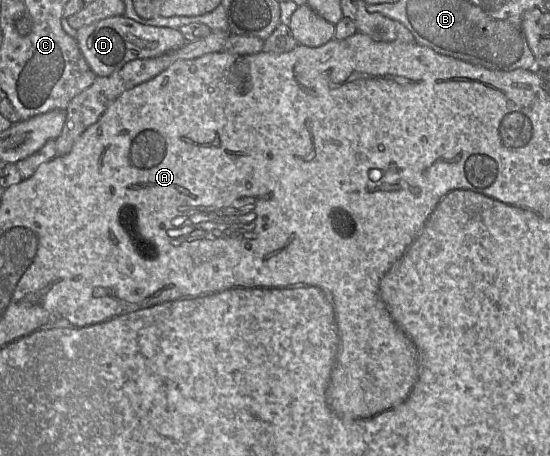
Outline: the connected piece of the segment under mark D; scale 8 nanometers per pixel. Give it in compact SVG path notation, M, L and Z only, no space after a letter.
M112 16L79 28L75 40L96 76L106 77L129 61L161 56L187 42L179 29L143 25L125 16Z

